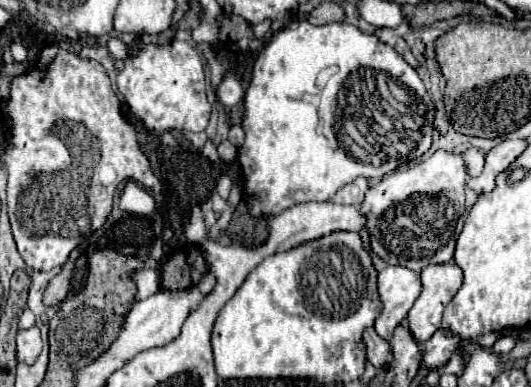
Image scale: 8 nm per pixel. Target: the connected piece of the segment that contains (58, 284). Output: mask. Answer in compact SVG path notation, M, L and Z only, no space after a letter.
M74 249L68 261L66 261L66 265L62 267L62 271L48 283L48 287L46 287L46 291L44 291L44 305L58 305L58 303L62 303L64 299L66 299L66 295L68 295L68 289L70 289L70 277L72 277L72 269L74 269L74 261L78 259L80 256L80 250Z

